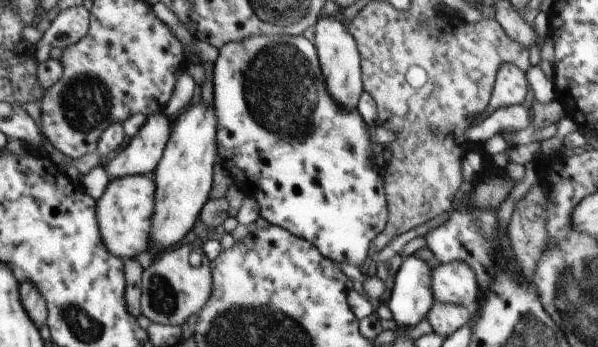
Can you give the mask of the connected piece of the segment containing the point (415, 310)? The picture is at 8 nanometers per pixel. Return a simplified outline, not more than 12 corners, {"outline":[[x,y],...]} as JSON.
{"outline":[[403,257],[384,299],[398,327],[425,322],[434,304],[431,269]]}

